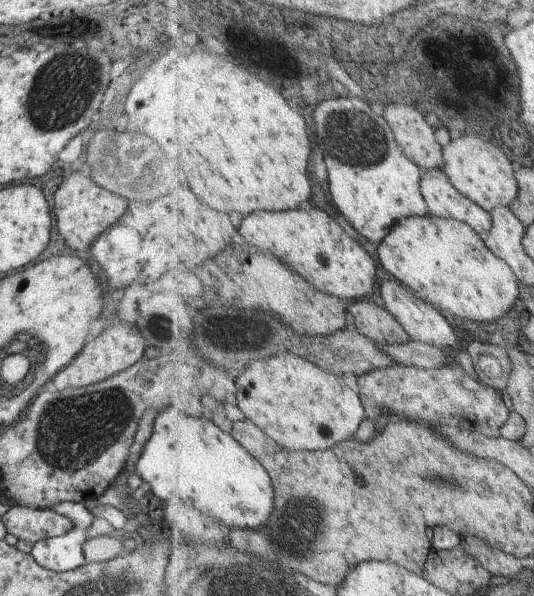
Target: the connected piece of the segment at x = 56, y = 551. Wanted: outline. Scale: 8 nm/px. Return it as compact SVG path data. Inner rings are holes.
M80 507L74 519L74 527L68 533L33 544L30 555L34 563L43 569L60 573L67 573L85 564L81 548L86 540L86 529L92 520L92 515Z

